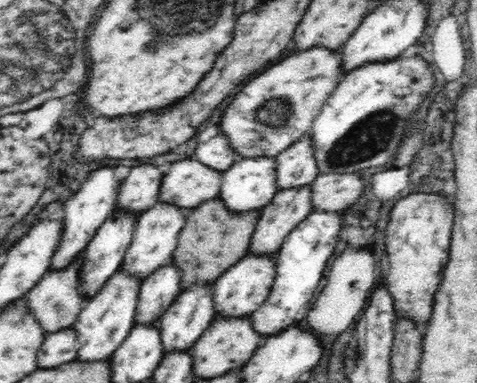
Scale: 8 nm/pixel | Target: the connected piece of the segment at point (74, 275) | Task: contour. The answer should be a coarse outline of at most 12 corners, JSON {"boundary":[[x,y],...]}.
{"boundary":[[84,251],[25,295],[42,331],[71,328],[85,303]]}

